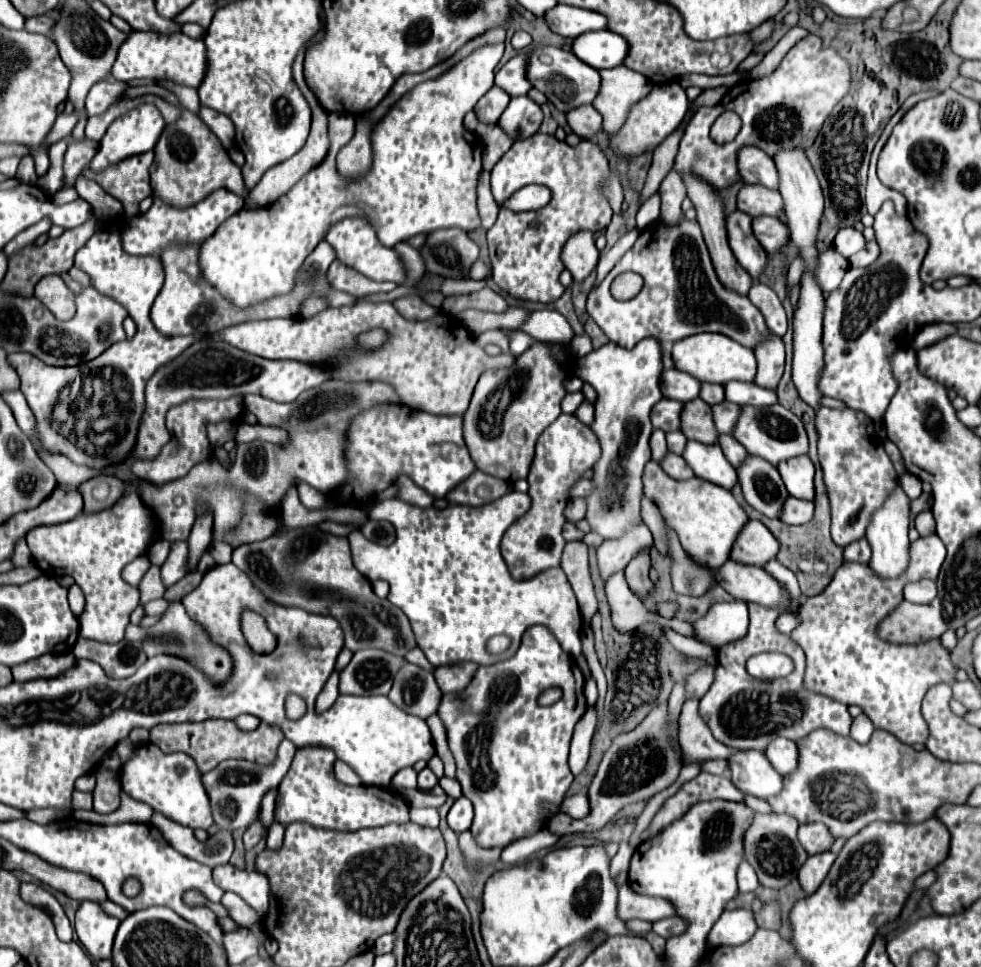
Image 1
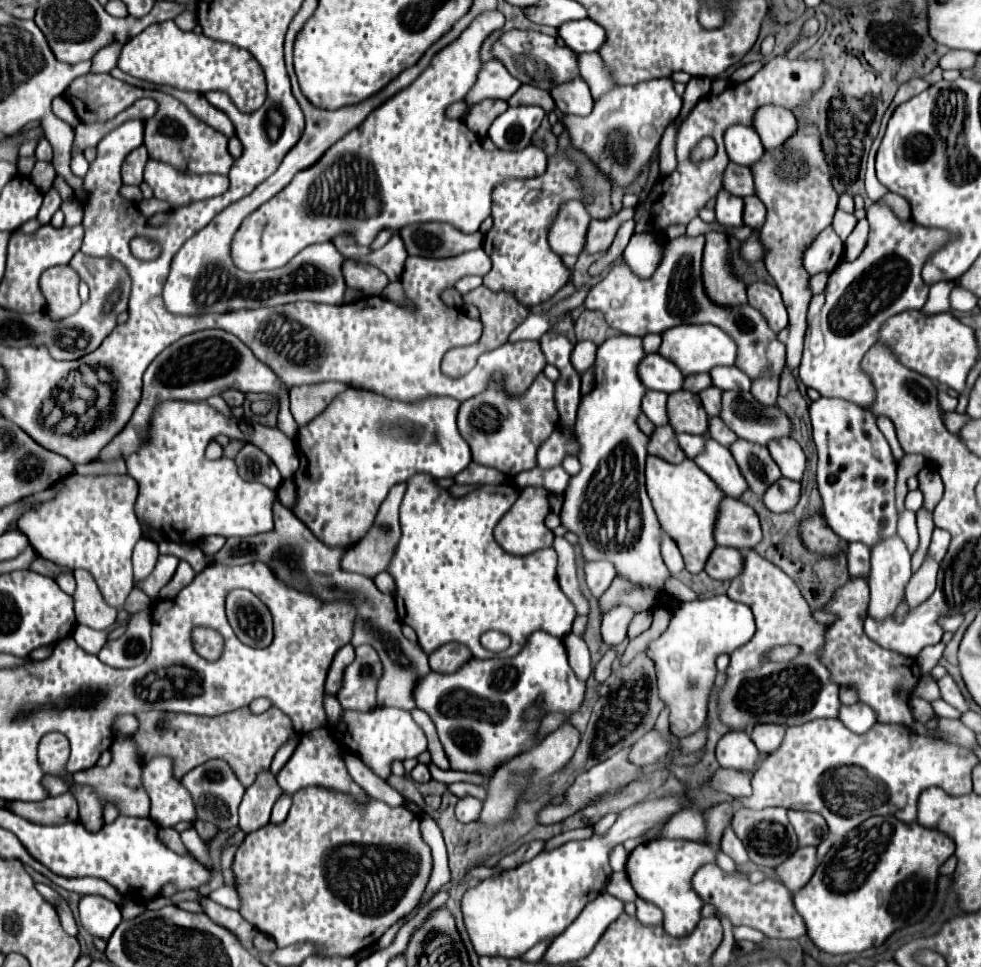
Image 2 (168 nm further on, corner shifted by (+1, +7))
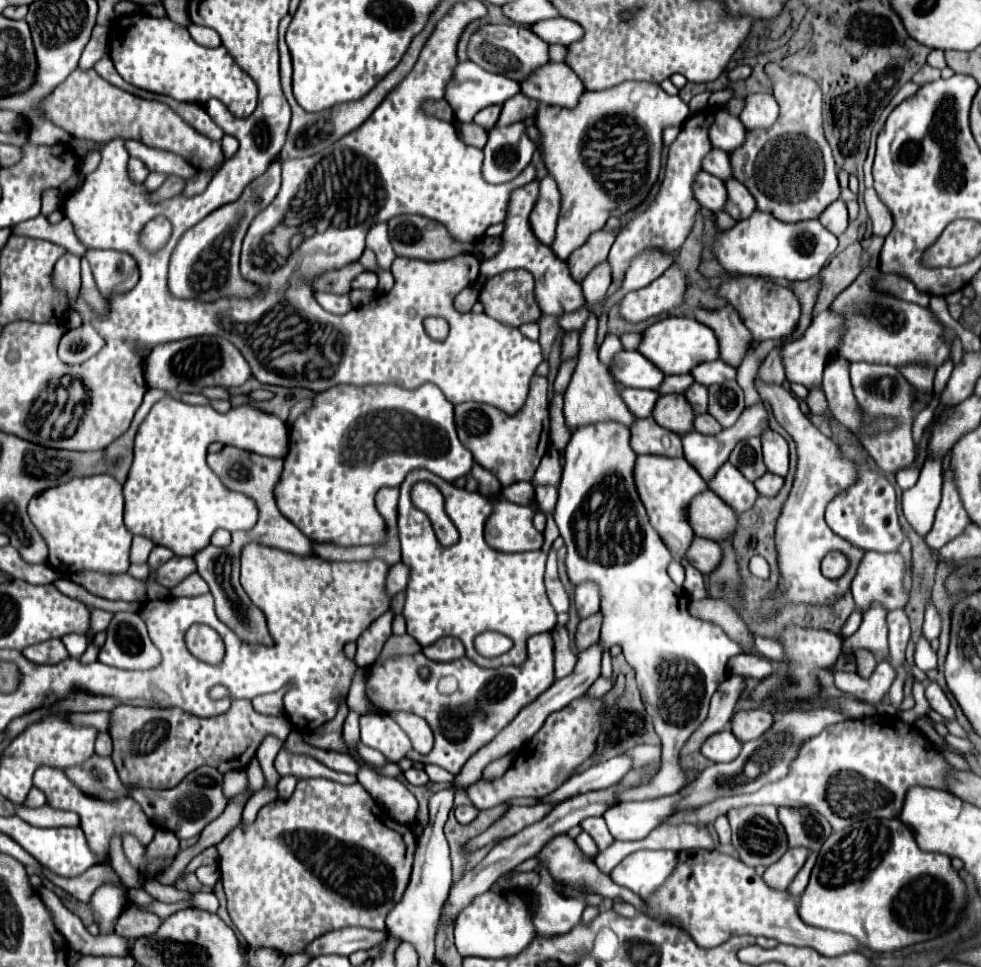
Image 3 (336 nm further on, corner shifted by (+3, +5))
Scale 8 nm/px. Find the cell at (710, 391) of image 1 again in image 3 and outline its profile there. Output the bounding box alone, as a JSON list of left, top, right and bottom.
[657,374,693,394]

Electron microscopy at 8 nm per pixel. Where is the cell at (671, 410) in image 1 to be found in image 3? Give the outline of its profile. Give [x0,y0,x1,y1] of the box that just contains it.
[621,388,659,418]

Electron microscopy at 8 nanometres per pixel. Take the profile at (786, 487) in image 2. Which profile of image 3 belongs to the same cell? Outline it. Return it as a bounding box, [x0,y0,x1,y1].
[755,472,783,496]

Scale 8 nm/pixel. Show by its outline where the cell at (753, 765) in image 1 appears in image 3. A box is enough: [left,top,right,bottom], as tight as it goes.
[699,730,741,762]

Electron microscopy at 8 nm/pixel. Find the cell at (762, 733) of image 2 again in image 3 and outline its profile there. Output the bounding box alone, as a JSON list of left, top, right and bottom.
[731,708,773,742]

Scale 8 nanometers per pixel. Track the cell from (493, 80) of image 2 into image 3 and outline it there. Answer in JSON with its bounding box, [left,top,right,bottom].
[445,60,519,122]

